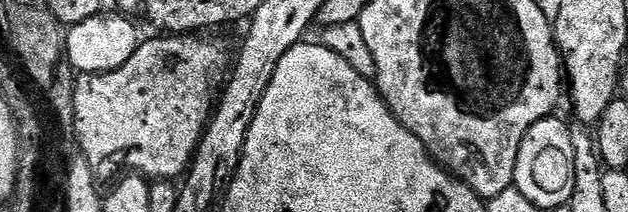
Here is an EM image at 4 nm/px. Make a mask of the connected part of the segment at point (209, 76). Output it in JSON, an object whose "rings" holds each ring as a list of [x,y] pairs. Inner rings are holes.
{"rings":[[[156,35],[153,41],[141,40],[137,44],[134,55],[109,73],[80,73],[75,79],[73,89],[73,109],[76,116],[76,135],[79,141],[79,152],[93,166],[100,167],[107,161],[125,161],[129,165],[129,170],[143,175],[148,179],[176,179],[181,175],[187,174],[188,166],[192,164],[193,157],[196,156],[196,149],[200,145],[200,140],[204,134],[204,128],[207,127],[209,120],[214,112],[214,93],[212,97],[212,88],[216,85],[216,76],[219,75],[220,69],[227,70],[230,65],[230,53],[228,57],[227,49],[220,43],[216,43],[210,35]]]}

